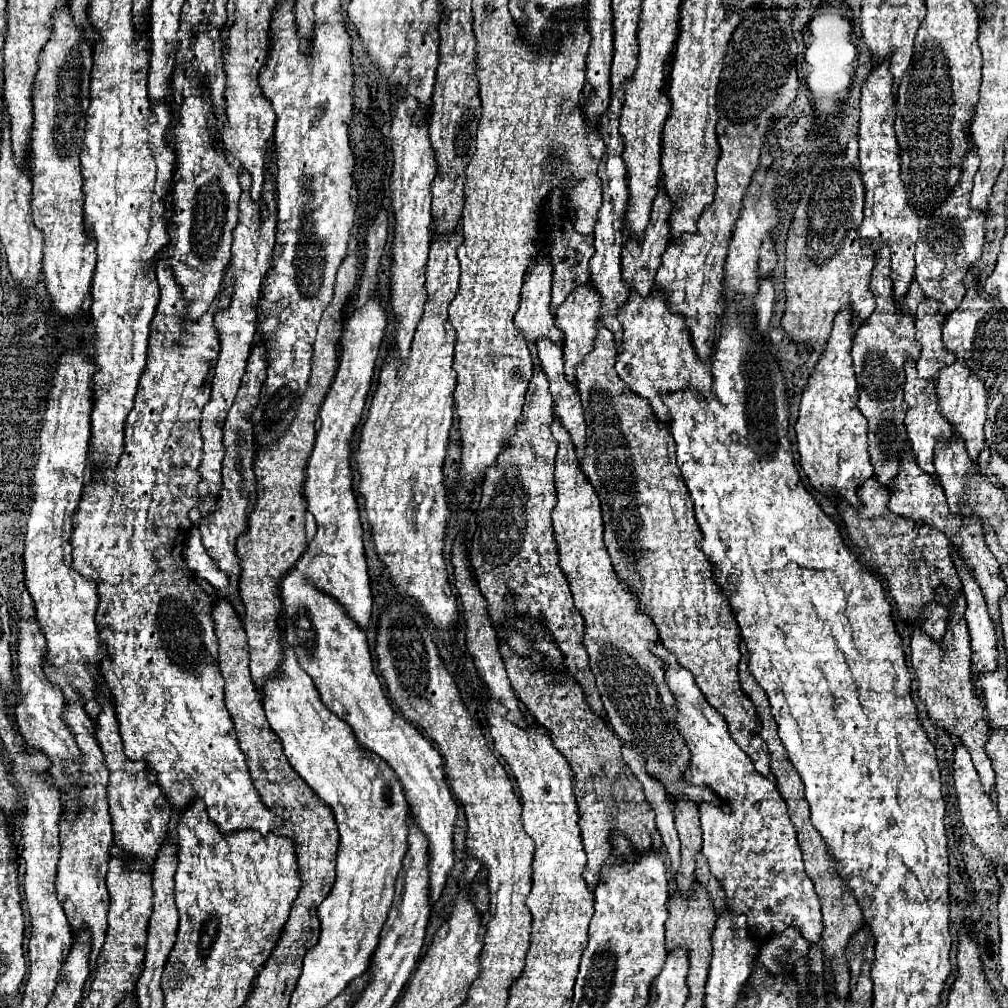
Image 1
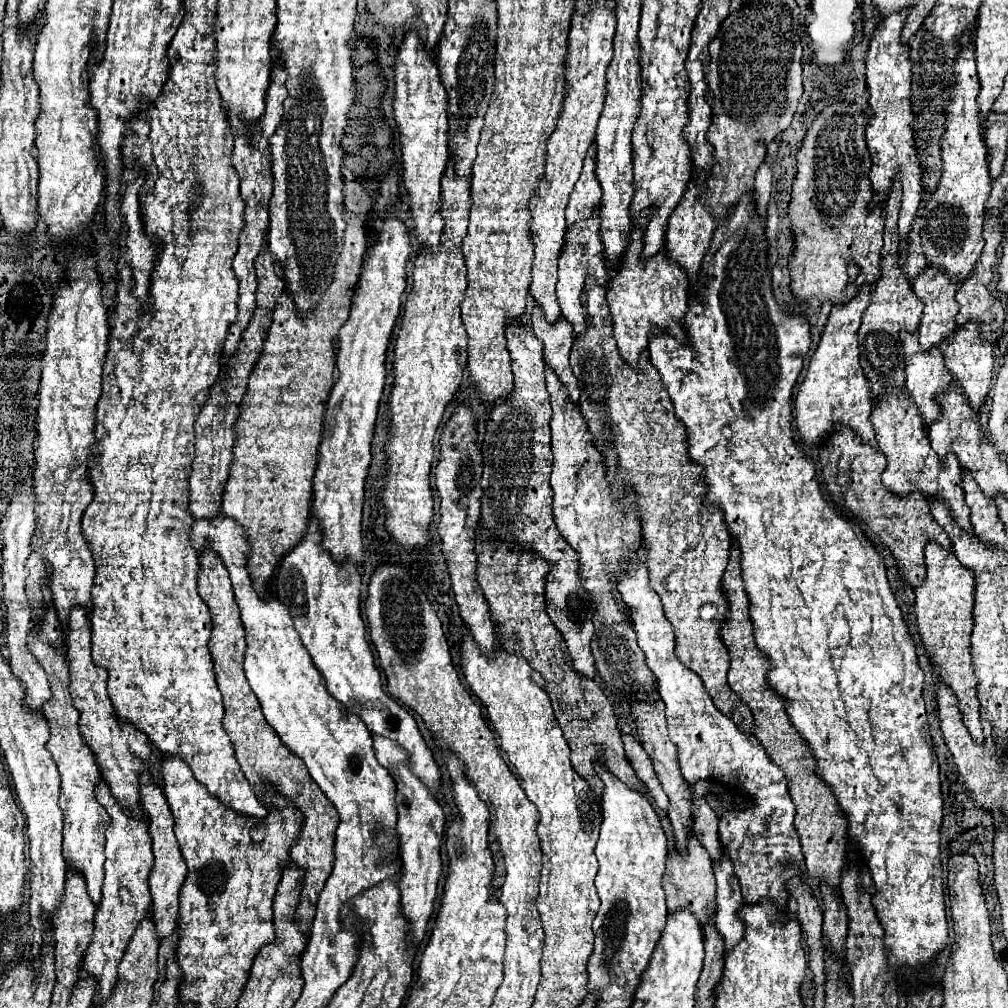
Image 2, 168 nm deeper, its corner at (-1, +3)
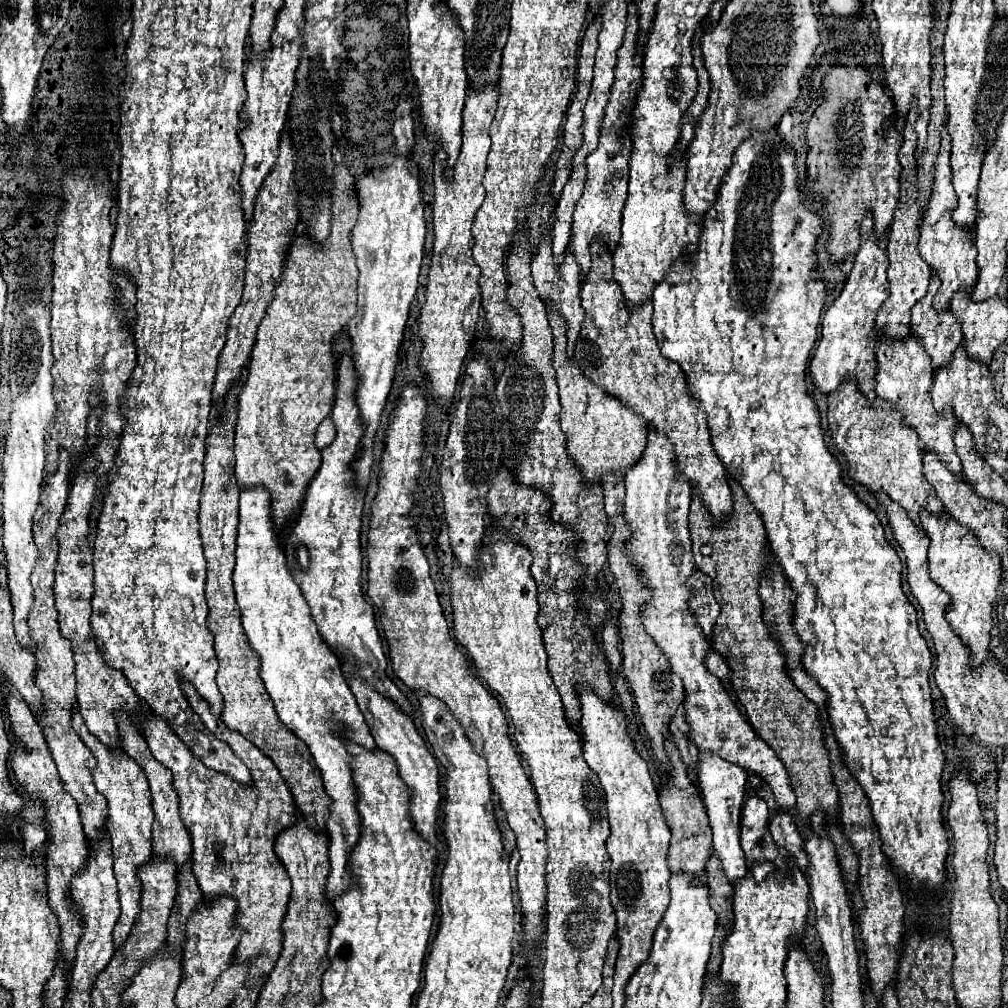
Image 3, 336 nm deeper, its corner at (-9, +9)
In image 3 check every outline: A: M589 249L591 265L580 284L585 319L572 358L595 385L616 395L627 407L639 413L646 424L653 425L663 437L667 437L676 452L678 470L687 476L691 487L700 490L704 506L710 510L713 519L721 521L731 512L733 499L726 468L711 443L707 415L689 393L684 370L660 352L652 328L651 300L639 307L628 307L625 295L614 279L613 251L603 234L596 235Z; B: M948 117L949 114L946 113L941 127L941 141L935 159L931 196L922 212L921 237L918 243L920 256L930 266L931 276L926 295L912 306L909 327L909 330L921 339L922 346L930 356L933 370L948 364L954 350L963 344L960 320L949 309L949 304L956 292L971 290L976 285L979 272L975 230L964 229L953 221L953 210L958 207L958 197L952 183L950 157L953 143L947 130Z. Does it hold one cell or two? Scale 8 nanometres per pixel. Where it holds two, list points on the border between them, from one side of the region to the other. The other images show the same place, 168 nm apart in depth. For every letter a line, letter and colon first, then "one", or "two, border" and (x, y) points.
A: one
B: two, border (931, 272), (940, 282), (932, 299), (932, 305), (938, 311), (948, 308)

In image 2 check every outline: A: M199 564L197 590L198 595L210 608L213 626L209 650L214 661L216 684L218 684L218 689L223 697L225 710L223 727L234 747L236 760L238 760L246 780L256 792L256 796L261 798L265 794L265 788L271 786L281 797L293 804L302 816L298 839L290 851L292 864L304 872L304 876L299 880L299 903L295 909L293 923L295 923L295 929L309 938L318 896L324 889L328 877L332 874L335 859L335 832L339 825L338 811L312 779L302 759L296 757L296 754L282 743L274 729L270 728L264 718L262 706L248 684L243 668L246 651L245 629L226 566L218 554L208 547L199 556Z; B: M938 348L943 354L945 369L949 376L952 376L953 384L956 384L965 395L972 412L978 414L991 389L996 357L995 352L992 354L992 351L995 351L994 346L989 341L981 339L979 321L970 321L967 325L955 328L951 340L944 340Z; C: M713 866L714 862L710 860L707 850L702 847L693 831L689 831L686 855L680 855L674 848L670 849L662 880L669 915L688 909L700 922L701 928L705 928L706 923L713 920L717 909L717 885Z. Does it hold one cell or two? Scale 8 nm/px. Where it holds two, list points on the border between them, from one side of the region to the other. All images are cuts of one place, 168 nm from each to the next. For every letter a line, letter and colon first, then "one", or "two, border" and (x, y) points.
A: one
B: one
C: one

